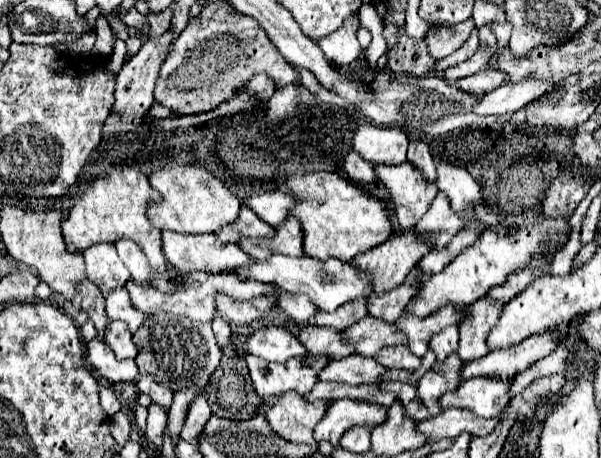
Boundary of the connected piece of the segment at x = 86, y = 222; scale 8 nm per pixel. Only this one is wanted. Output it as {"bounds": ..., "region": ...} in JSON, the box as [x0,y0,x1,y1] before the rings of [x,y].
{"bounds":[62,168,166,270],"region":[[[124,168],[122,172],[114,170],[108,176],[96,178],[92,184],[88,184],[86,192],[76,198],[72,210],[68,212],[68,218],[62,220],[62,232],[68,250],[82,252],[96,242],[114,242],[118,236],[126,236],[138,242],[154,270],[164,270],[166,258],[162,254],[160,230],[146,216],[146,206],[152,198],[160,198],[160,194],[152,190],[148,178],[142,172],[136,172],[132,168]]]}

